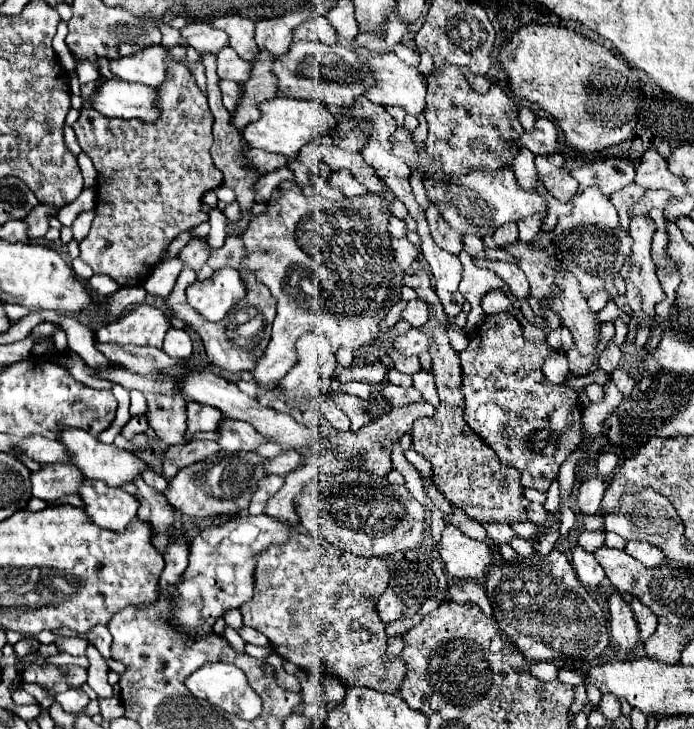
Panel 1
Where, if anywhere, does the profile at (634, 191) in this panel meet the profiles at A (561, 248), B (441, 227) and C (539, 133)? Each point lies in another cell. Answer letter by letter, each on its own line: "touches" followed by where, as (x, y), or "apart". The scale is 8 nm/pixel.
A: touches (617, 215)
B: apart
C: apart

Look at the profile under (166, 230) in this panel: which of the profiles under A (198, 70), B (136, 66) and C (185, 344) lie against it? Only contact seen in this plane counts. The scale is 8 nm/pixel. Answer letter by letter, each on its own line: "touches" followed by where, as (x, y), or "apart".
A: touches (195, 81)
B: touches (165, 70)
C: apart

